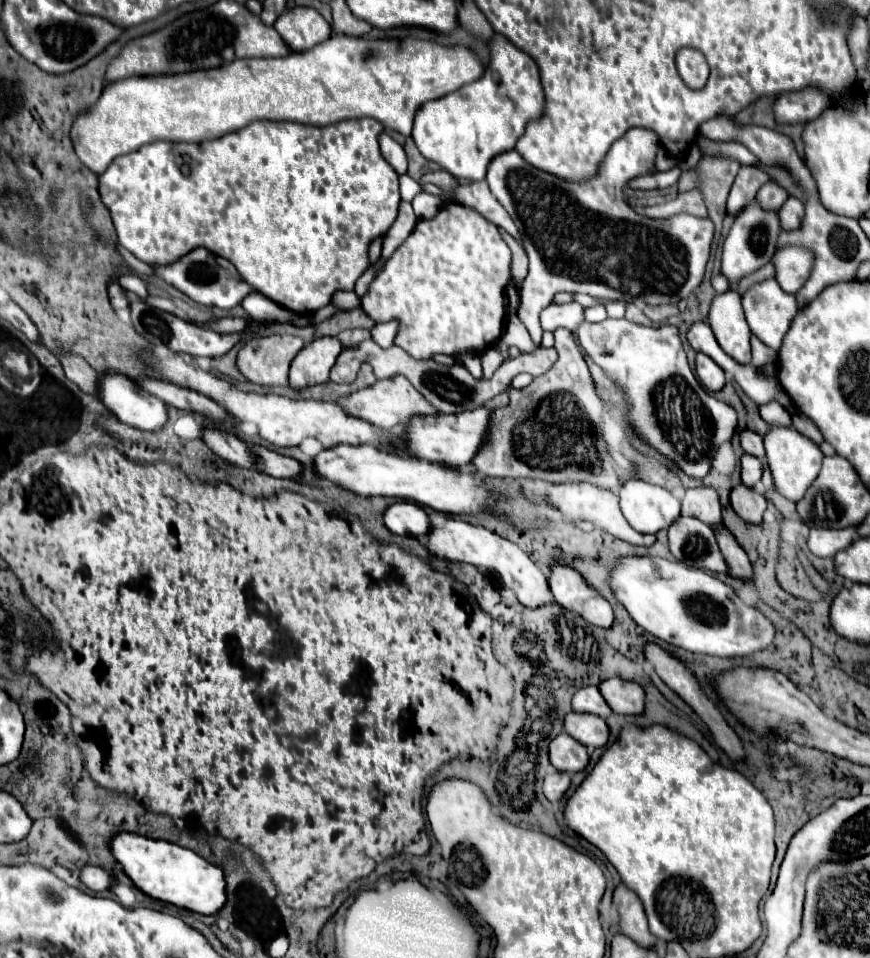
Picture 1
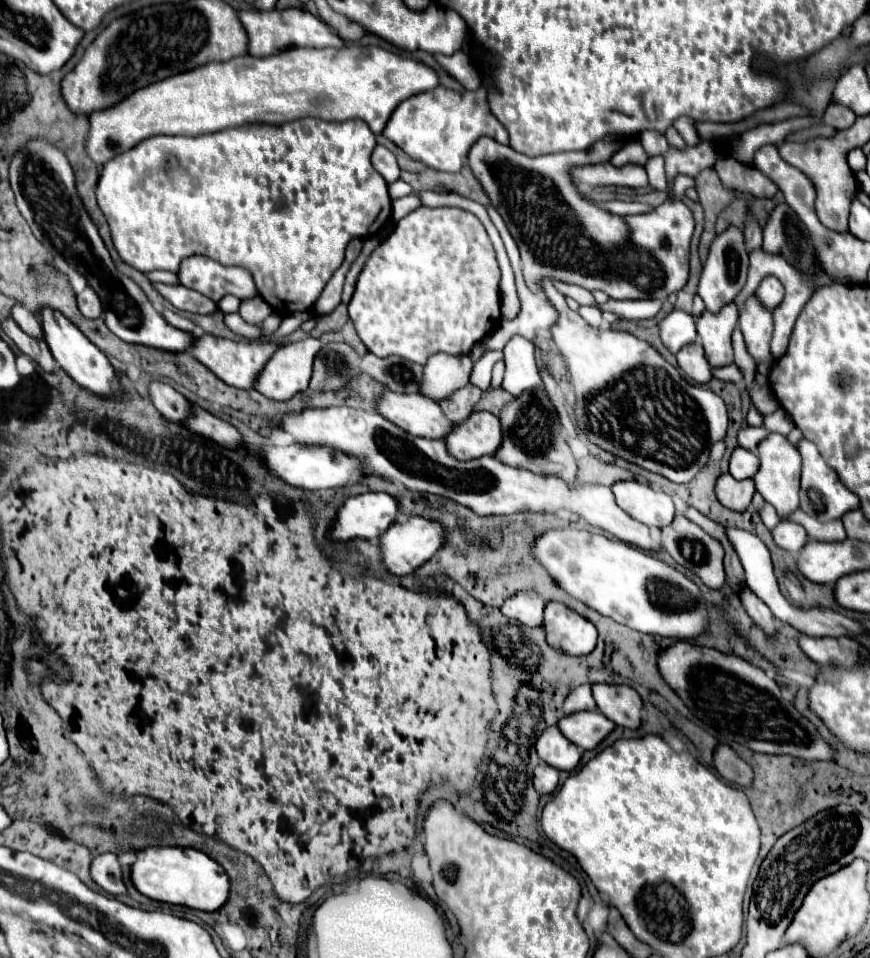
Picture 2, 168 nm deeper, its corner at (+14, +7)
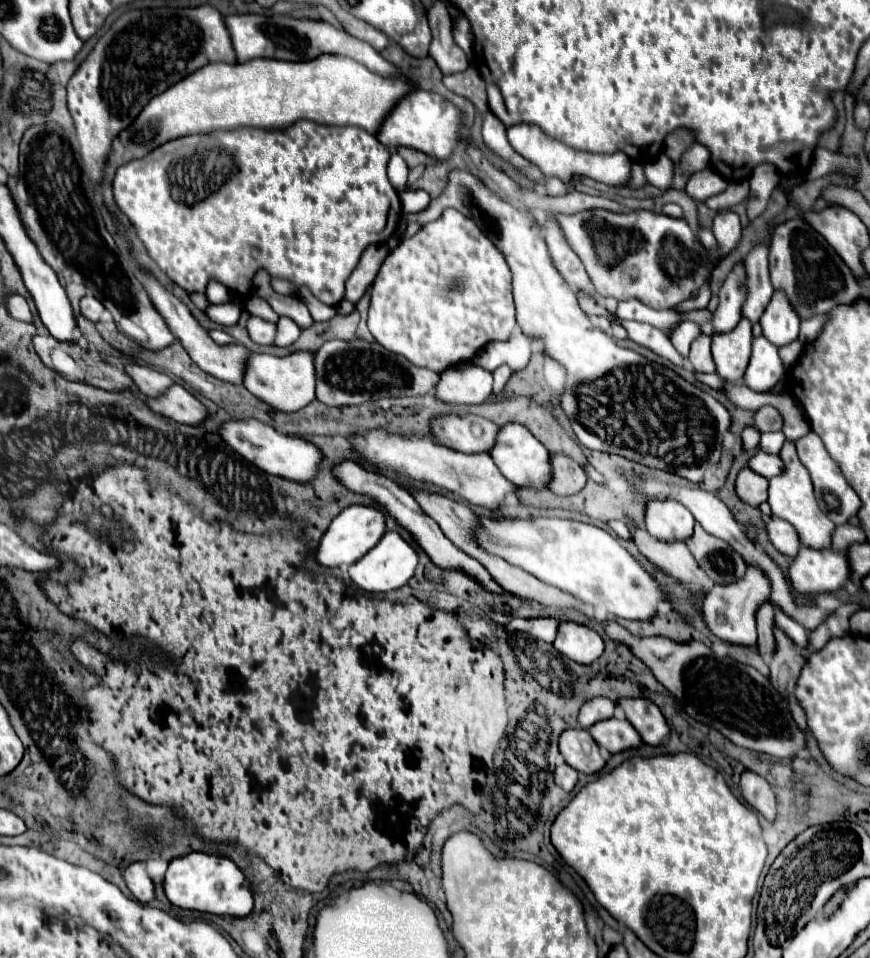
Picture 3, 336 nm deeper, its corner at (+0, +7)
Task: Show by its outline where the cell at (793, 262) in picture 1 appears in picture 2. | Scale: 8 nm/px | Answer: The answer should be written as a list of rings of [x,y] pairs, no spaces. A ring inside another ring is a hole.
[[[769,275],[769,277],[765,277],[761,281],[761,285],[757,287],[755,293],[761,299],[761,303],[765,303],[765,307],[775,309],[777,303],[781,303],[781,299],[783,299],[783,285],[781,285],[781,281],[777,277]]]

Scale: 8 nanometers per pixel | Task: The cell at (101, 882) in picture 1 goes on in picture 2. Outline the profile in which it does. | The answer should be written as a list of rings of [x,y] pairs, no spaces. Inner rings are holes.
[[[113,853],[97,855],[91,861],[89,875],[103,891],[107,891],[111,895],[125,895],[127,893],[123,879],[121,879],[121,867],[119,867],[117,857]]]

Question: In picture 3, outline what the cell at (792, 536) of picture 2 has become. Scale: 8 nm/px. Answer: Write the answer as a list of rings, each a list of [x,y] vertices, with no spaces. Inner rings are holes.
[[[771,517],[771,521],[765,523],[765,529],[767,529],[767,535],[769,535],[769,541],[775,545],[777,551],[781,551],[783,555],[789,555],[789,557],[795,557],[801,543],[795,535],[795,529],[779,519],[779,517]]]

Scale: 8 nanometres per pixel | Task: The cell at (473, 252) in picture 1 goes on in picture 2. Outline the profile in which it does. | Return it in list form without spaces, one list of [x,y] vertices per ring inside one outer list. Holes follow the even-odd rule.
[[[419,207],[415,209],[413,213],[409,213],[407,217],[403,217],[393,233],[375,247],[375,251],[369,255],[363,271],[359,273],[357,277],[357,285],[355,285],[355,291],[353,291],[353,297],[349,301],[349,317],[361,337],[361,341],[365,343],[365,347],[379,355],[379,357],[387,357],[387,355],[399,355],[399,357],[405,357],[409,361],[415,361],[415,363],[421,363],[425,365],[425,361],[429,359],[429,355],[435,355],[435,353],[449,353],[449,355],[467,355],[471,351],[471,347],[483,339],[485,335],[489,335],[489,331],[493,331],[493,325],[499,323],[499,317],[501,317],[501,305],[499,305],[499,279],[501,279],[501,269],[499,269],[499,263],[497,263],[497,257],[495,257],[495,249],[491,245],[491,239],[483,227],[483,223],[469,211],[463,211],[463,209],[457,209],[457,207]]]

